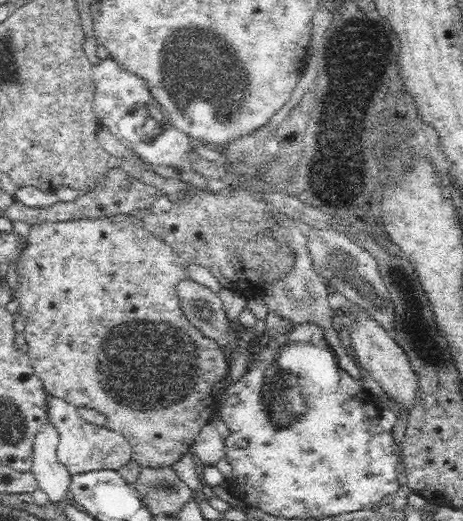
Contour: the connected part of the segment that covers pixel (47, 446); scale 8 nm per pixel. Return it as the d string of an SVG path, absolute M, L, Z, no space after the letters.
M51 422L40 428L33 445L31 473L39 488L47 494L52 504L71 501L67 496L70 486L70 471L58 462L59 434Z

